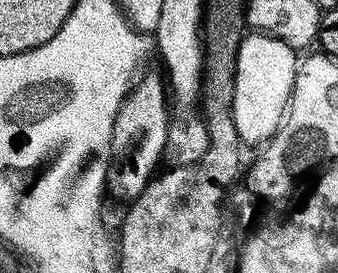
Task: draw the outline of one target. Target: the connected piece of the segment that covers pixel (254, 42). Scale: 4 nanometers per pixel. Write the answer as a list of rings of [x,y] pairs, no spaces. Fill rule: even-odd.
[[[250,32],[243,37],[238,49],[233,90],[233,119],[243,145],[263,145],[275,134],[290,102],[298,63],[296,51],[269,32]]]

